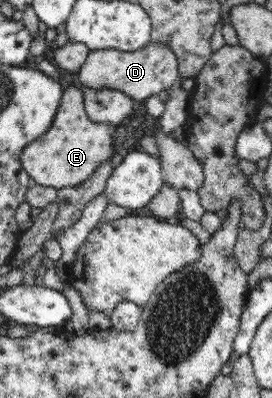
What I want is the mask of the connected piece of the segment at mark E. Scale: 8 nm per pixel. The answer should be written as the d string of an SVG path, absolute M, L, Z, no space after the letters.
M73 86L67 87L47 132L43 136L37 136L37 140L25 144L21 150L21 167L32 183L56 189L79 186L97 170L101 162L113 154L111 136L116 126L93 122L85 113L83 103L82 91Z

